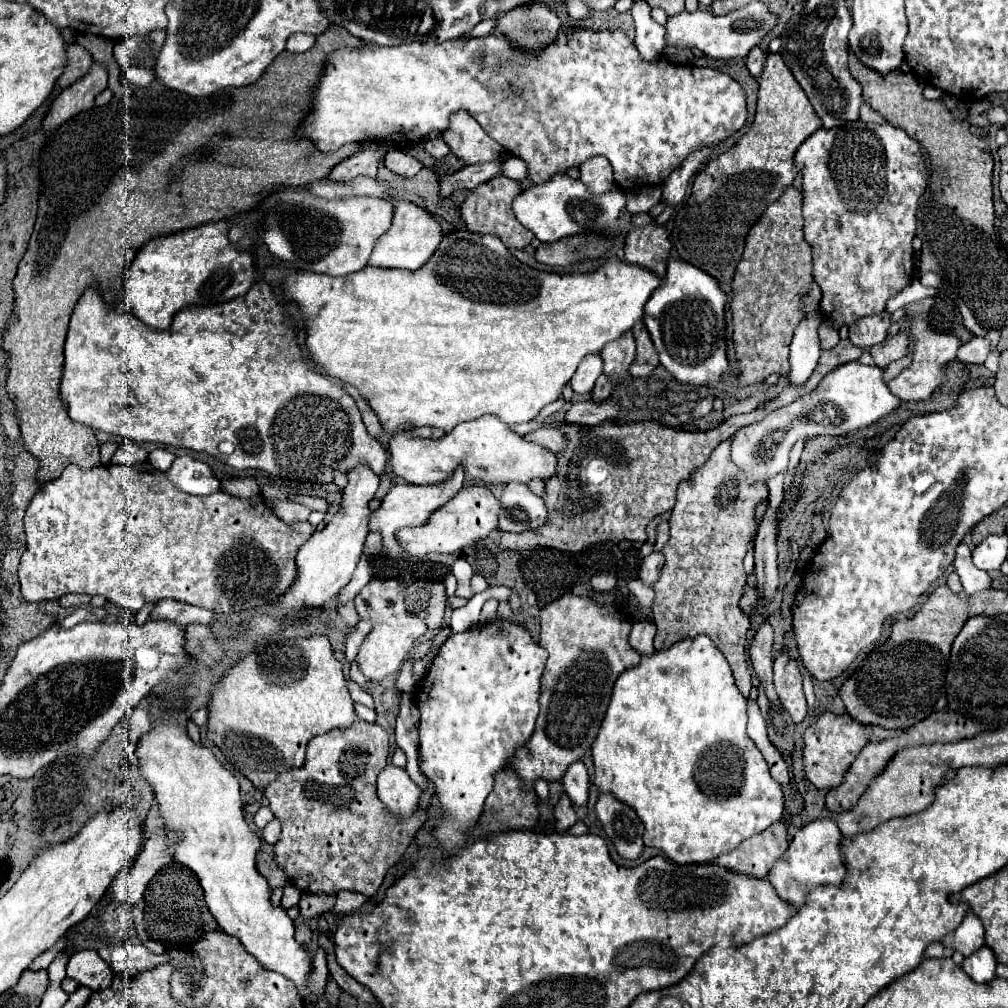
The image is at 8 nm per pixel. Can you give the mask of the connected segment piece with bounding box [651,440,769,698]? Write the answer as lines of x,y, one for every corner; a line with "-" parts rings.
731,440
719,444
705,466
701,466
689,480
679,484
677,502
671,510
671,538
663,546
665,566
655,582
653,622
657,626
655,650
669,648
677,640
707,634
715,646
725,654
737,688
745,698
751,690
751,672
747,664
747,632
749,618
739,608
747,574
743,558
749,538
755,530
753,508
767,498
763,482
751,484
747,476
735,468
731,460

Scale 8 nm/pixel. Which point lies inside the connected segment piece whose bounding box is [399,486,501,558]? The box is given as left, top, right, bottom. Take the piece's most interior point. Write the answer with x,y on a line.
471,514

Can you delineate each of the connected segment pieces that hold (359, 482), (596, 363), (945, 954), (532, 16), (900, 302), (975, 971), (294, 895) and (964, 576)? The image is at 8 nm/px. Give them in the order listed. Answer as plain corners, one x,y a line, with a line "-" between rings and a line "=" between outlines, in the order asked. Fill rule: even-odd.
361,464
359,468
353,468
347,472
347,484
343,488
343,500
339,512
331,518
331,522
321,530
315,532
297,552
297,580
285,592
279,600
273,602
273,606
279,610
277,616
257,616
249,624
235,626
229,634
235,636
235,646
241,654
249,652
255,646
257,636
269,636
277,632
281,626
295,622
293,614
305,608
321,608
325,602
329,602
337,592
351,580
353,570
361,558
365,536
369,532
367,528
367,516
371,516
367,504
373,500
375,490
379,486
379,476
367,468
367,464
-
239,636
239,638
237,638
=
591,354
587,356
577,372
573,374
571,378
571,388
575,394
587,394
593,390
593,384
595,380
603,374
603,360
601,360
601,354
=
933,942
925,950
925,958
949,958
953,954
951,948
945,948
941,942
=
543,4
521,6
497,18
499,18
499,26
495,28
495,32
505,34
511,44
529,52
553,44
555,36
561,30
559,16
553,14
549,6
=
913,280
913,284
909,284
903,292
899,292
895,298
891,298
887,302
887,310
889,312
895,312
897,308
903,308
903,306
909,306
921,298
927,296
936,296
939,293
939,290
934,287
923,286
919,280
=
983,946
977,952
973,952
971,956
967,956
961,966
963,966
965,974
971,980
975,980
979,984
985,984
985,982
989,982
989,980
995,978
997,960
995,960
995,954
991,952
991,948
=
285,886
285,890
283,890
283,900
281,900
281,906
283,906
285,910
289,910
289,908
297,906
299,898
301,898
301,892
299,892
295,886
=
959,544
953,564
955,564
955,572
961,578
963,590
967,594
975,594
975,592
991,588
991,576
979,568
975,568
975,564
971,560
971,550
967,544

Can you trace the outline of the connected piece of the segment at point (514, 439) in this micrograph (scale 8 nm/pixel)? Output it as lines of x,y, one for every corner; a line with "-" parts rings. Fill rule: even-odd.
481,416
471,422
463,422
453,428
447,436
439,440
415,438
411,428
391,434
389,438
389,466
391,472
409,484
437,484
447,480
457,464
465,468
467,480
483,480
489,484
505,482
529,482
529,480
549,480
555,474
555,454
539,444
527,442
523,436
509,430
495,416

